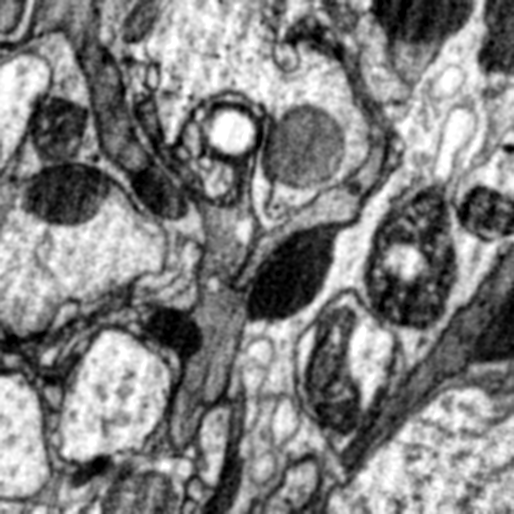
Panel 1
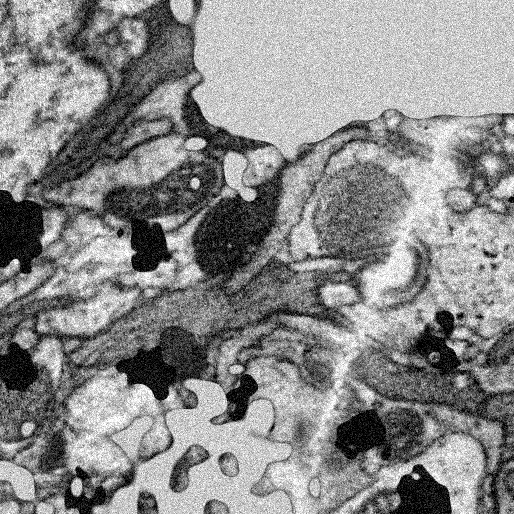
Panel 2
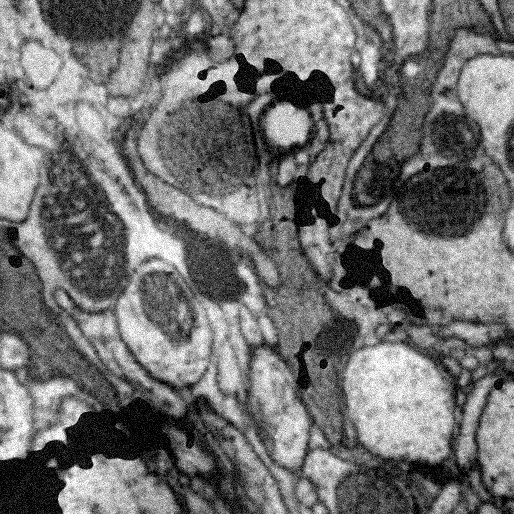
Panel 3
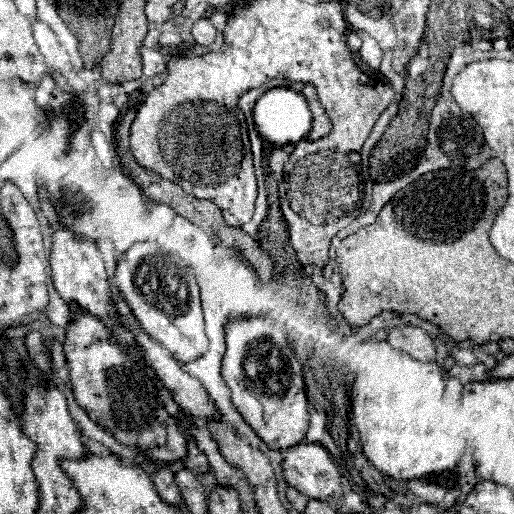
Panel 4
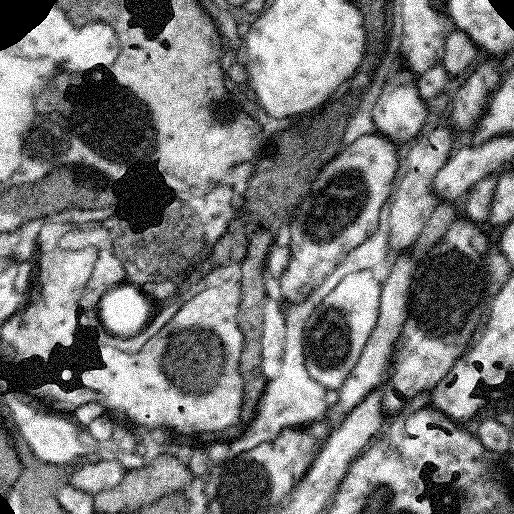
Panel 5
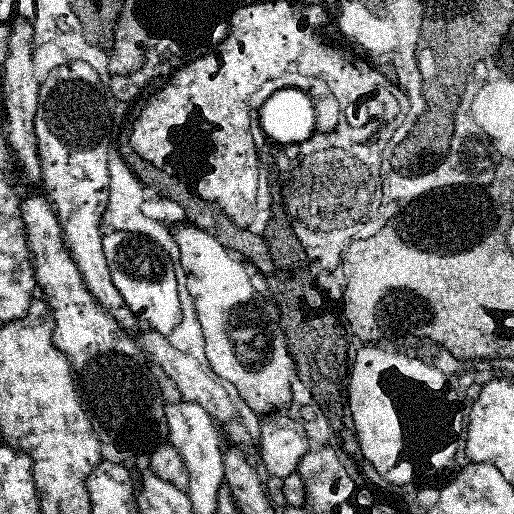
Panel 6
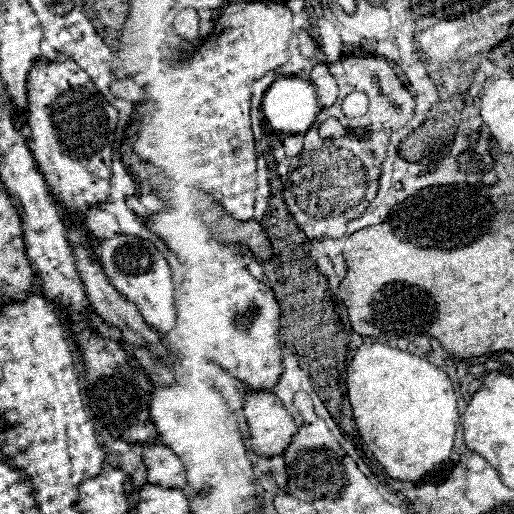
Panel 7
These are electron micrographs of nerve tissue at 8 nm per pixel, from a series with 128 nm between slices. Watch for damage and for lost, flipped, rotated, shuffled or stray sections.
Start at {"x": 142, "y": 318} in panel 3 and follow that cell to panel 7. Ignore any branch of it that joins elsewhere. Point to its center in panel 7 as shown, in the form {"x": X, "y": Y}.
{"x": 142, "y": 274}

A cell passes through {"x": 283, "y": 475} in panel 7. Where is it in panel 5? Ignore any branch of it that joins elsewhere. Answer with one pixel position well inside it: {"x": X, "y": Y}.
{"x": 431, "y": 83}

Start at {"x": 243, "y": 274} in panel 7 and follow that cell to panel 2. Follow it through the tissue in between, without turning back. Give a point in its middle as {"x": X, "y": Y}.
{"x": 84, "y": 319}

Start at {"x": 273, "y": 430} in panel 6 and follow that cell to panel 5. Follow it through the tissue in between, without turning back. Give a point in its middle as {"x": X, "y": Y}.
{"x": 400, "y": 116}

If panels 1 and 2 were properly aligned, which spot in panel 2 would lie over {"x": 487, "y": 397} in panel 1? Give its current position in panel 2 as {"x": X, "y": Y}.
{"x": 96, "y": 47}

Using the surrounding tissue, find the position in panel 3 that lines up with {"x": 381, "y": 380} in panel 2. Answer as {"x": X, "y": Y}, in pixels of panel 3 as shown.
{"x": 399, "y": 147}

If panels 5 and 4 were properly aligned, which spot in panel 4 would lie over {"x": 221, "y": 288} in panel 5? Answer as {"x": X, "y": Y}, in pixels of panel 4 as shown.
{"x": 246, "y": 206}

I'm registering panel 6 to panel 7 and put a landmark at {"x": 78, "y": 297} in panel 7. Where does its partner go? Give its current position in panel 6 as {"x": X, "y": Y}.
{"x": 77, "y": 289}

